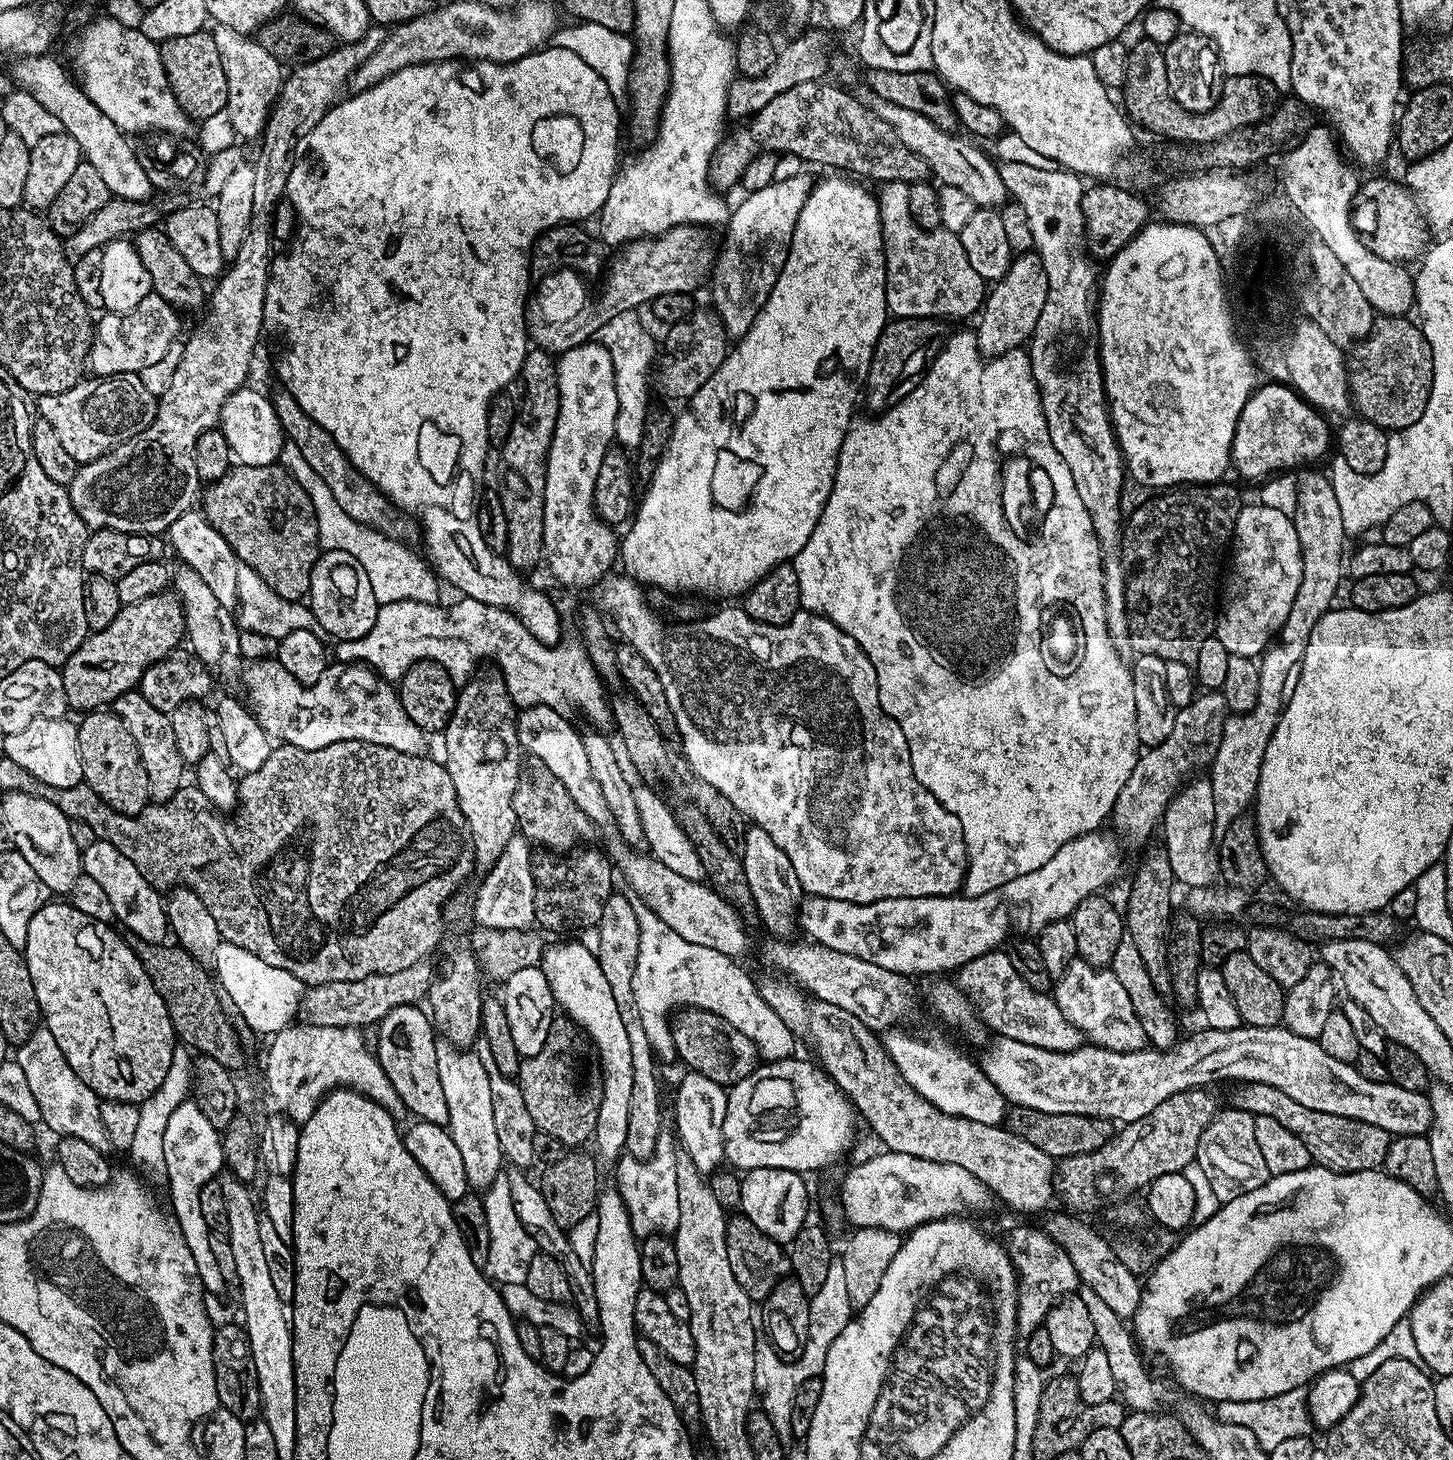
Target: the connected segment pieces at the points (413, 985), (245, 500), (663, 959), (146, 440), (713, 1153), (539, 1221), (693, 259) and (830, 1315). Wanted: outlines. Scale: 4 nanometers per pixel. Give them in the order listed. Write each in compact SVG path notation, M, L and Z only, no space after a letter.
M423 960L404 970L388 975L367 975L354 982L332 982L313 985L304 995L301 1017L307 1024L335 1028L363 1028L377 1025L392 1009L400 1005L421 1003L428 995L434 979L434 968Z
M277 462L266 466L246 466L237 463L229 468L225 476L211 481L203 489L202 504L203 500L203 516L212 524L214 530L225 536L239 562L258 571L258 562L270 560L270 564L266 566L274 566L274 558L284 558L284 576L306 574L306 580L310 580L316 560L322 551L318 538L318 518L314 514L314 502L310 502L310 494L302 490L300 483L288 473L283 464Z
M627 893L630 906L634 906L634 914L638 914L640 927L640 950L634 972L634 1003L638 1006L638 1018L642 1018L642 1026L646 1032L656 1036L656 1008L660 1004L668 1004L668 1000L700 1000L704 1004L702 1010L718 1014L726 1018L750 1042L754 1042L761 1061L786 1060L793 1055L798 1045L797 1037L792 1031L766 1006L760 996L757 981L751 980L737 961L726 954L718 954L718 950L710 950L707 946L694 946L694 942L686 942L682 934L674 934L650 906L642 902L638 893Z
M360 42L355 46L338 46L333 47L322 58L310 61L309 64L297 64L285 75L284 85L280 87L280 93L276 95L276 102L272 106L272 111L268 114L268 121L264 123L264 135L259 137L258 145L260 144L260 153L257 154L256 160L252 164L254 170L254 199L252 208L250 209L250 226L246 230L242 244L238 249L238 254L227 265L226 271L219 277L216 289L211 289L210 295L206 300L206 309L208 308L208 317L197 326L192 332L192 337L188 341L183 341L183 352L181 354L181 361L178 362L178 368L173 372L172 383L168 386L163 393L158 396L158 403L156 406L156 417L154 422L146 430L142 430L137 436L131 436L123 444L117 444L115 448L111 449L105 456L100 456L96 460L92 460L89 464L79 465L72 479L72 483L67 485L68 497L74 506L74 510L78 514L78 518L82 518L82 522L88 527L89 530L108 528L111 531L122 532L135 532L137 534L164 534L167 533L171 524L175 522L178 517L193 507L192 504L197 503L198 493L201 491L202 482L198 478L198 470L194 466L194 446L198 442L198 438L208 428L215 428L220 422L220 411L224 403L230 398L230 394L234 394L240 388L245 387L248 376L248 371L252 368L252 355L256 352L256 343L259 342L260 336L262 340L262 329L264 326L264 299L266 298L266 286L270 282L272 270L274 267L274 255L272 256L272 223L276 220L276 211L280 208L280 200L285 199L288 191L288 179L290 178L290 170L294 170L298 159L298 153L301 151L302 145L307 141L309 134L314 130L314 126L318 126L318 122L322 122L324 115L330 111L333 106L339 104L342 97L345 95L344 87L348 82L355 77L357 68L360 61L368 56L370 52L367 43Z
M687 1071L676 1090L676 1128L679 1147L701 1174L709 1174L725 1163L722 1122L728 1105L727 1089L713 1079L697 1072Z
M512 1170L512 1173L509 1176L507 1173L506 1176L506 1182L510 1186L510 1198L514 1202L514 1214L518 1214L518 1222L522 1222L522 1226L530 1234L530 1238L534 1238L537 1249L550 1254L550 1258L554 1258L554 1262L558 1262L566 1270L572 1287L574 1307L580 1317L586 1322L596 1322L599 1314L598 1302L595 1301L594 1286L592 1285L592 1273L589 1268L582 1266L578 1255L574 1254L574 1246L569 1240L569 1233L562 1226L558 1226L558 1222L554 1222L554 1214L550 1214L550 1206L546 1206L546 1198L540 1192L539 1187L533 1181L531 1184L524 1176L527 1175L520 1170Z
M680 224L668 232L661 233L657 237L639 237L623 247L622 257L616 261L609 272L604 284L604 302L613 311L629 311L636 304L647 305L654 297L664 293L695 293L702 278L712 268L712 254L709 254L709 246L704 242L703 232L695 225Z
M834 1258L830 1262L830 1274L826 1274L826 1282L822 1282L822 1290L818 1290L818 1294L814 1294L810 1298L810 1347L807 1349L806 1354L793 1359L791 1362L786 1362L785 1357L781 1356L768 1343L767 1339L757 1339L754 1382L756 1383L756 1391L758 1393L758 1404L762 1411L768 1415L770 1422L774 1422L774 1430L778 1430L780 1437L788 1438L792 1435L790 1430L790 1414L792 1413L794 1394L798 1394L798 1386L802 1386L802 1382L806 1382L811 1376L823 1373L826 1354L830 1350L834 1338L838 1338L838 1334L842 1334L842 1330L846 1330L846 1326L852 1321L853 1315L854 1309L850 1302L850 1296L846 1294L844 1262L843 1259Z

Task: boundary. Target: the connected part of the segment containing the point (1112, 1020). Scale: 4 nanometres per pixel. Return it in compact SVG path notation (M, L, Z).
M1074 959L1055 981L1054 999L1066 1022L1074 1025L1081 1037L1095 1047L1109 1048L1115 1052L1138 1052L1145 1047L1146 1039L1137 1024L1134 1005L1111 967L1096 968L1084 960Z

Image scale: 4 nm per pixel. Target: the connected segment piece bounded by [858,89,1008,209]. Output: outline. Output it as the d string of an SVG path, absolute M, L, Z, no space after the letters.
M868 89L861 92L862 94L859 93L858 96L860 103L894 128L906 148L926 160L931 175L935 179L938 178L937 181L940 184L954 186L958 190L962 190L962 194L966 194L966 198L970 198L981 208L995 209L1005 203L1008 187L1002 182L997 161L992 161L979 148L979 143L968 138L959 140L959 135L934 126L934 122L930 122L928 118L918 114L917 111L903 109L902 106L895 105L894 102L887 102Z

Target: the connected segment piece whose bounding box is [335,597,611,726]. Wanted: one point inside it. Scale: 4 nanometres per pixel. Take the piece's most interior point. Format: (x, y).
(457, 637)

